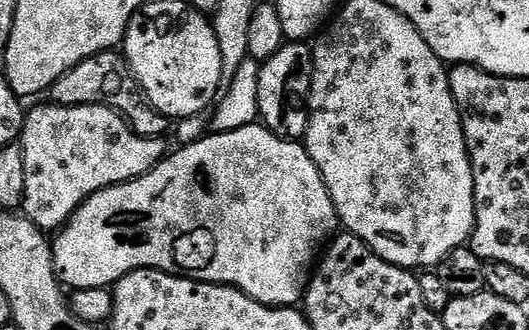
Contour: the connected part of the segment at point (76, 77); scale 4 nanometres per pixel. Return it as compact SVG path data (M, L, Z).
M111 50L109 52L101 52L100 54L96 54L92 58L84 58L84 62L80 62L76 66L72 66L72 70L68 70L68 74L64 74L60 77L55 84L50 87L50 91L48 93L49 99L53 101L55 104L63 104L64 106L80 106L81 104L99 104L100 106L104 106L105 108L111 108L113 112L117 112L119 116L122 117L123 120L126 121L127 124L130 125L130 128L136 134L140 134L144 138L162 138L165 137L167 134L166 131L171 131L172 124L171 121L168 119L165 114L162 112L158 112L156 109L152 107L150 101L146 99L146 95L142 92L142 87L138 85L138 79L132 74L132 70L130 69L130 64L126 60L125 55L121 51L118 50Z

